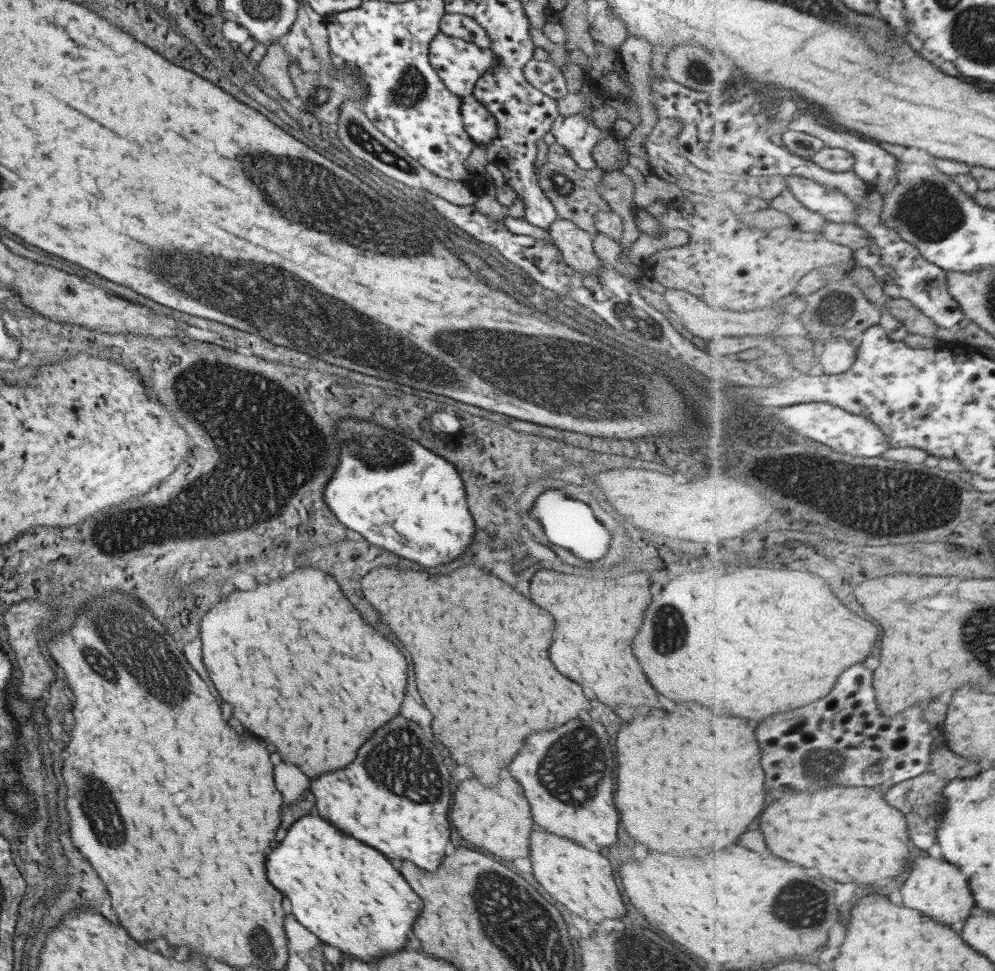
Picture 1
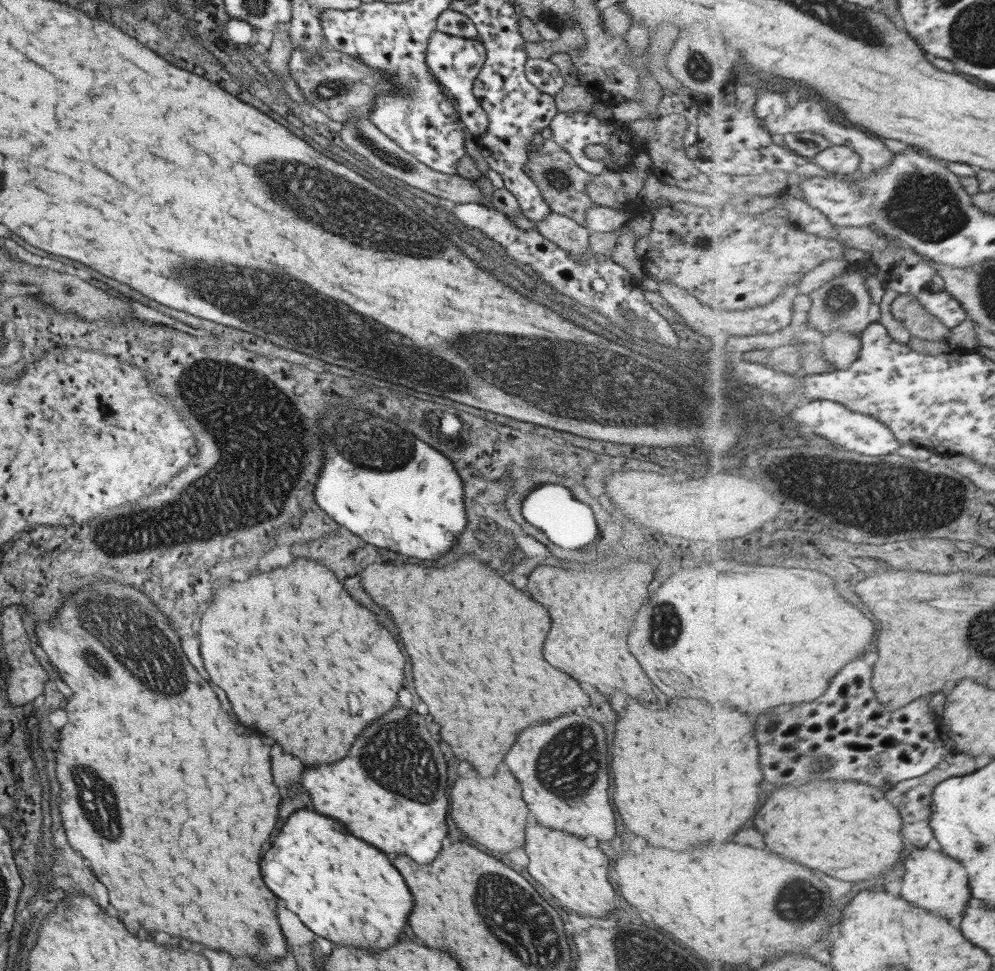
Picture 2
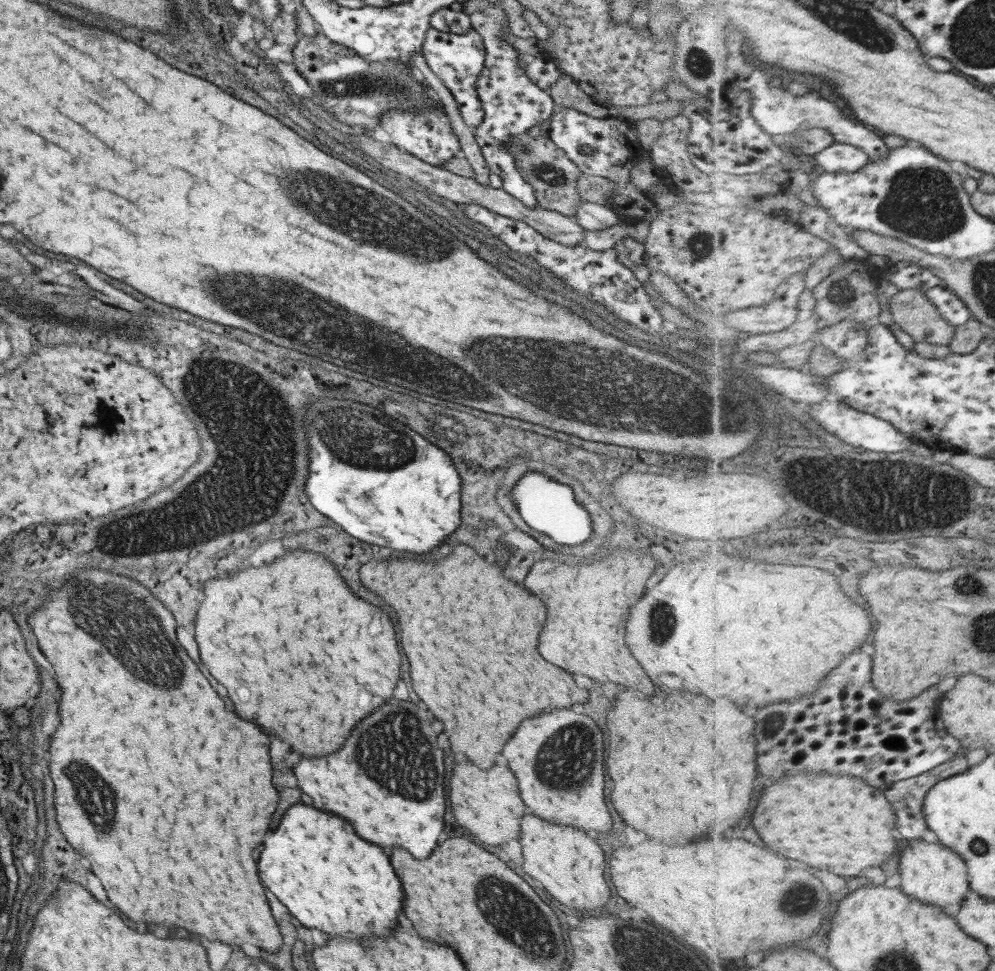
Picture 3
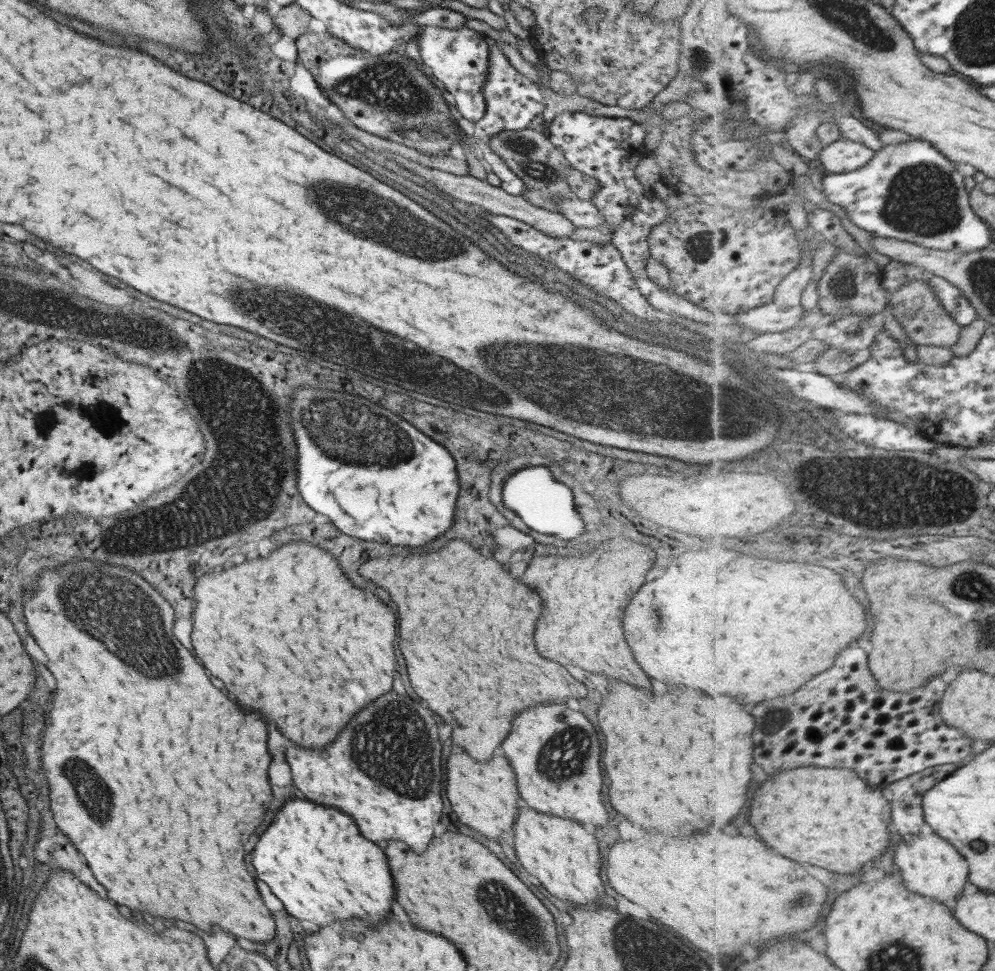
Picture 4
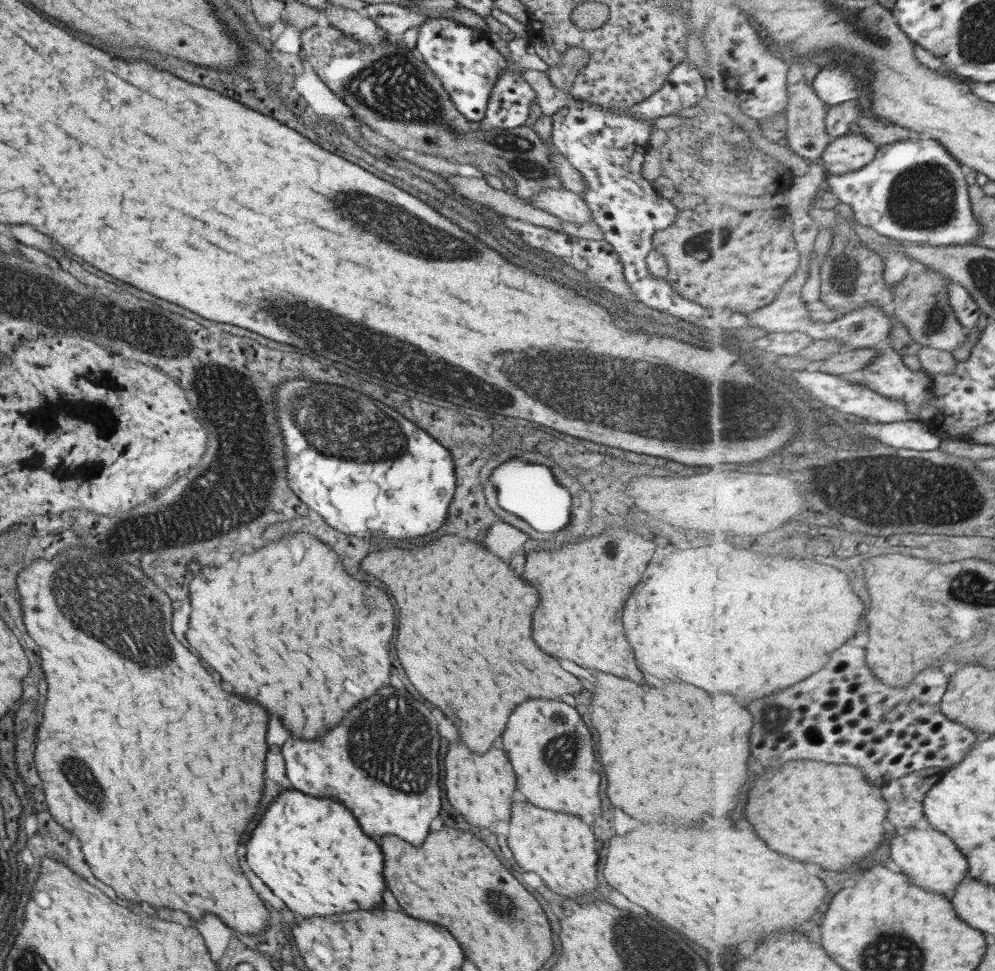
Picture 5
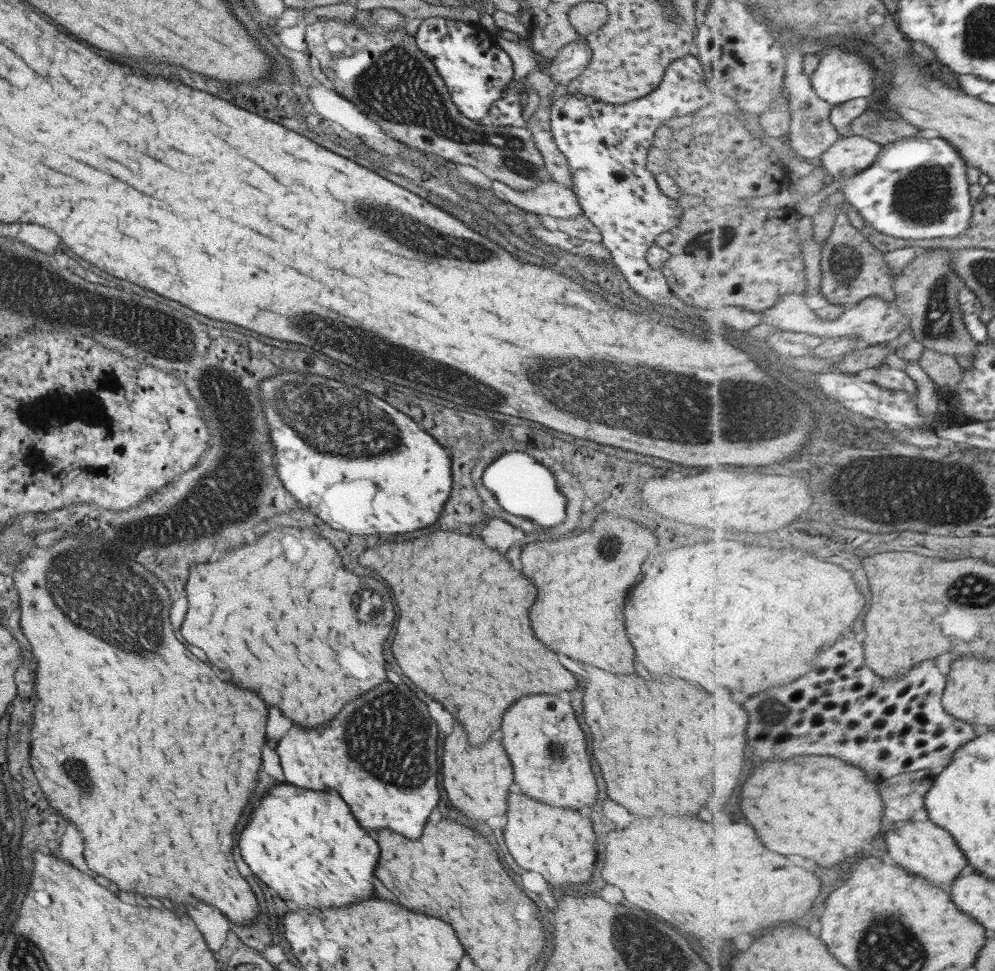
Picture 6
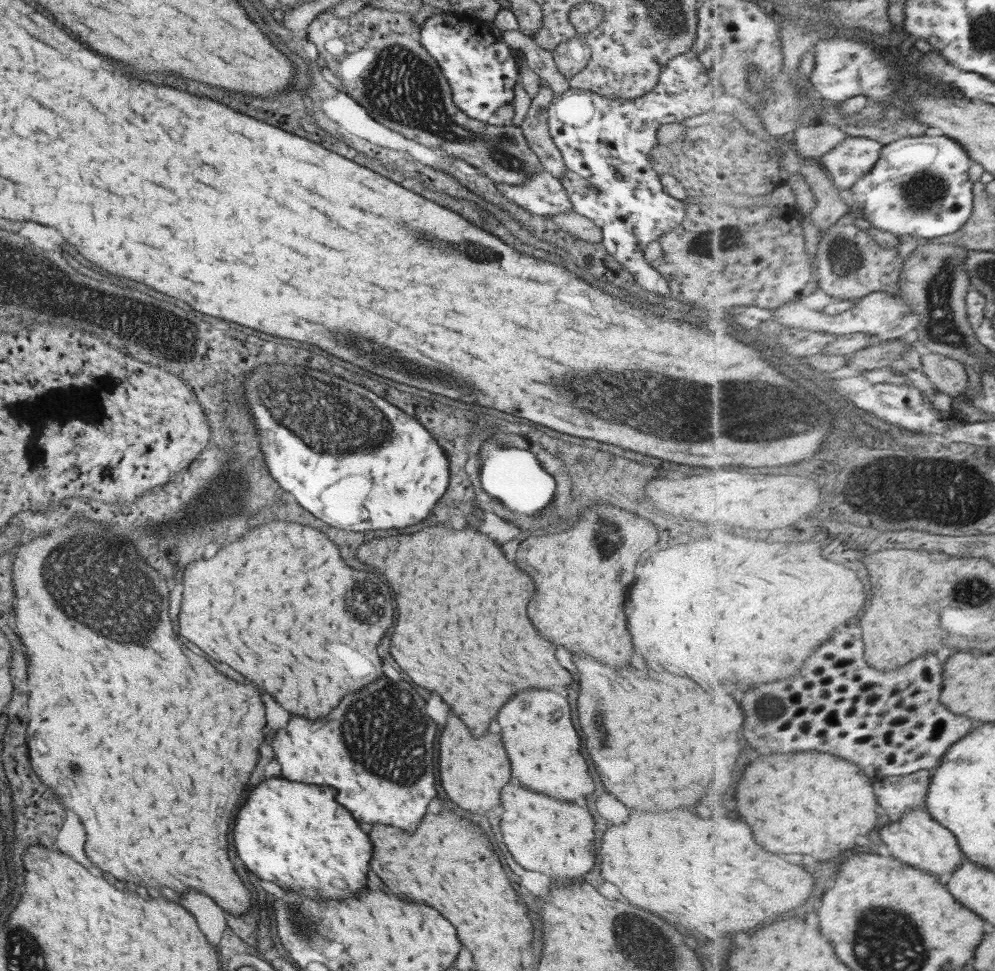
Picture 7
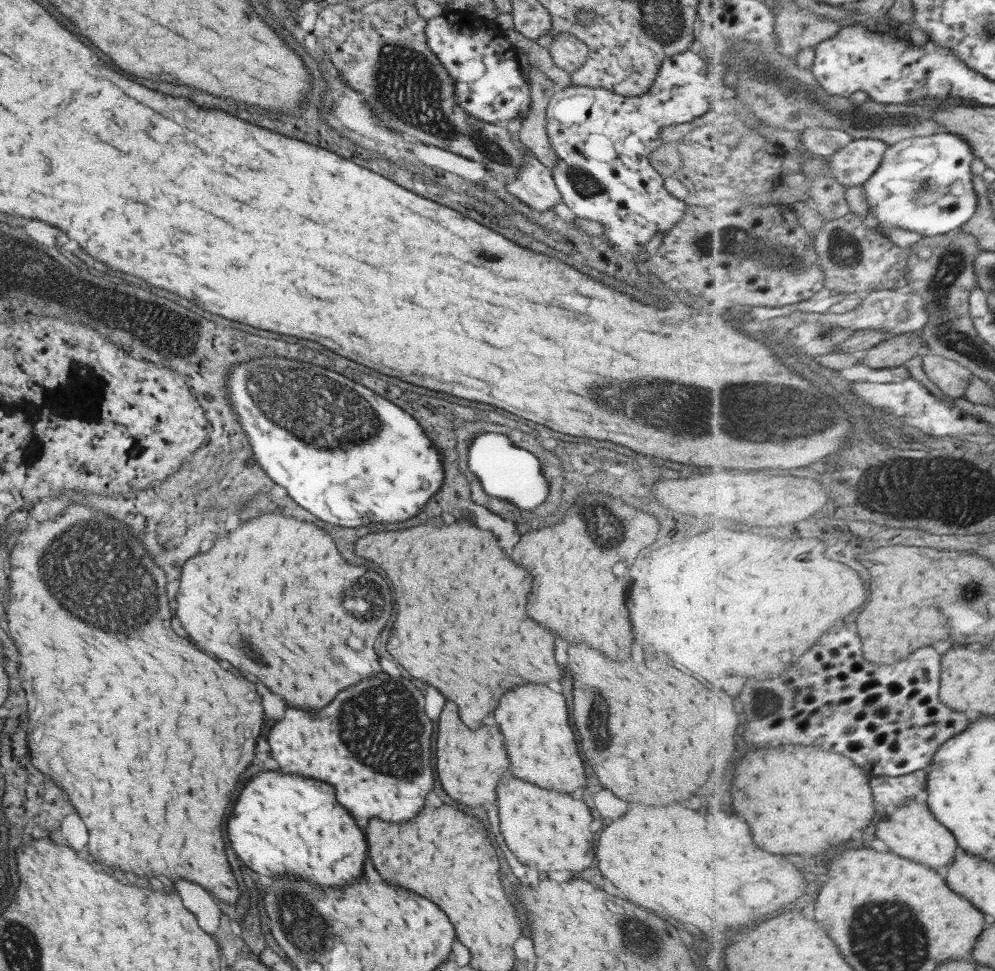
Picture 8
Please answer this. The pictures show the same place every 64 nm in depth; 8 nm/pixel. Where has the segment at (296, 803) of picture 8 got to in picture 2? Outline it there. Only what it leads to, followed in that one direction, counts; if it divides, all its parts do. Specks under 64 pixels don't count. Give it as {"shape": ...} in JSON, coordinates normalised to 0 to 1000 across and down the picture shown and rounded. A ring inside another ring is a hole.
{"shape":[[[307,832],[288,842],[282,859],[272,867],[272,873],[264,880],[260,892],[268,915],[272,915],[272,919],[288,931],[307,956],[341,974],[361,974],[365,978],[387,978],[395,974],[415,933],[415,925],[411,917],[407,917],[407,908],[385,877],[377,871],[373,873],[368,867],[365,869],[364,865],[351,859],[342,847]]]}

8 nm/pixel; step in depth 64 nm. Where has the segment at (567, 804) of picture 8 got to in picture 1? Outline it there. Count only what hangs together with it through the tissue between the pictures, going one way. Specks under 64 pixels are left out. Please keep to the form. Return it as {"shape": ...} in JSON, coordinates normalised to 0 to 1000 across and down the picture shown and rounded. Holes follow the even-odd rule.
{"shape":[[[534,857],[532,861],[532,886],[538,906],[544,915],[566,931],[572,939],[600,952],[610,945],[622,945],[628,941],[626,929],[620,921],[620,912],[614,903],[614,890],[602,876],[592,876],[574,865],[550,857]]]}

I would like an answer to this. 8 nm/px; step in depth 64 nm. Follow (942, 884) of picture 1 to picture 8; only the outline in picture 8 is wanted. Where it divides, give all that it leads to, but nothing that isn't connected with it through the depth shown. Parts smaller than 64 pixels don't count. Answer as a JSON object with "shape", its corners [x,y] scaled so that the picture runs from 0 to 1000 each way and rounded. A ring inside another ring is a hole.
{"shape":[[[930,821],[915,822],[910,828],[893,834],[890,841],[883,846],[879,859],[884,865],[891,867],[890,871],[899,880],[940,896],[948,892],[954,893],[963,880],[962,862],[955,853],[942,844]]]}

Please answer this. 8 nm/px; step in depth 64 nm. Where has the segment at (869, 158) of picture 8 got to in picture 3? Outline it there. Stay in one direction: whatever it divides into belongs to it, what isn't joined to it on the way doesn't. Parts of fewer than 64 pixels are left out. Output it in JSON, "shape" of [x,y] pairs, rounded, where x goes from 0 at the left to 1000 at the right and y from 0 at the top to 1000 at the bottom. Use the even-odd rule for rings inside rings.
{"shape":[[[837,147],[819,160],[820,167],[831,178],[855,178],[865,175],[873,167],[867,153],[857,148]]]}

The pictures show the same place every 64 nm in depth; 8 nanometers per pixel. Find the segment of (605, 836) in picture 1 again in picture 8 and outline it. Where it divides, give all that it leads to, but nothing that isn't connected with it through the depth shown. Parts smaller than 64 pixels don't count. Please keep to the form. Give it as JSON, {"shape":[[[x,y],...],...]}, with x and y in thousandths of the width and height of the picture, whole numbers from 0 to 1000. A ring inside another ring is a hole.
{"shape":[[[528,704],[508,713],[495,733],[495,742],[506,756],[514,797],[542,812],[574,818],[588,807],[580,764],[572,750],[570,725],[564,715],[544,704]]]}

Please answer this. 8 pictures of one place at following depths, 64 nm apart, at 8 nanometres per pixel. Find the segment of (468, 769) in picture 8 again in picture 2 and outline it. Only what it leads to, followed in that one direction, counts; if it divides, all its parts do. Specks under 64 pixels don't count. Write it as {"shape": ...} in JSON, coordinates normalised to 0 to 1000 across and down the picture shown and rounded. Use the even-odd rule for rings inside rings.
{"shape":[[[471,793],[465,801],[455,805],[451,824],[453,842],[459,855],[463,855],[463,859],[471,861],[475,867],[502,880],[510,880],[516,873],[527,871],[530,832],[524,824],[522,807],[512,795],[497,795],[493,801],[483,801]]]}

